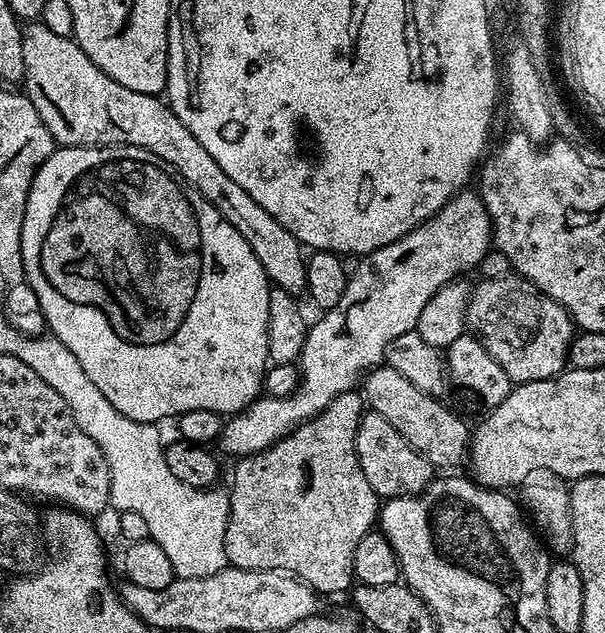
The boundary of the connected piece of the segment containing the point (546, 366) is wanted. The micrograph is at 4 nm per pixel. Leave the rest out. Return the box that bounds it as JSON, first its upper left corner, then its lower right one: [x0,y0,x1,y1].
[466,273,577,385]

